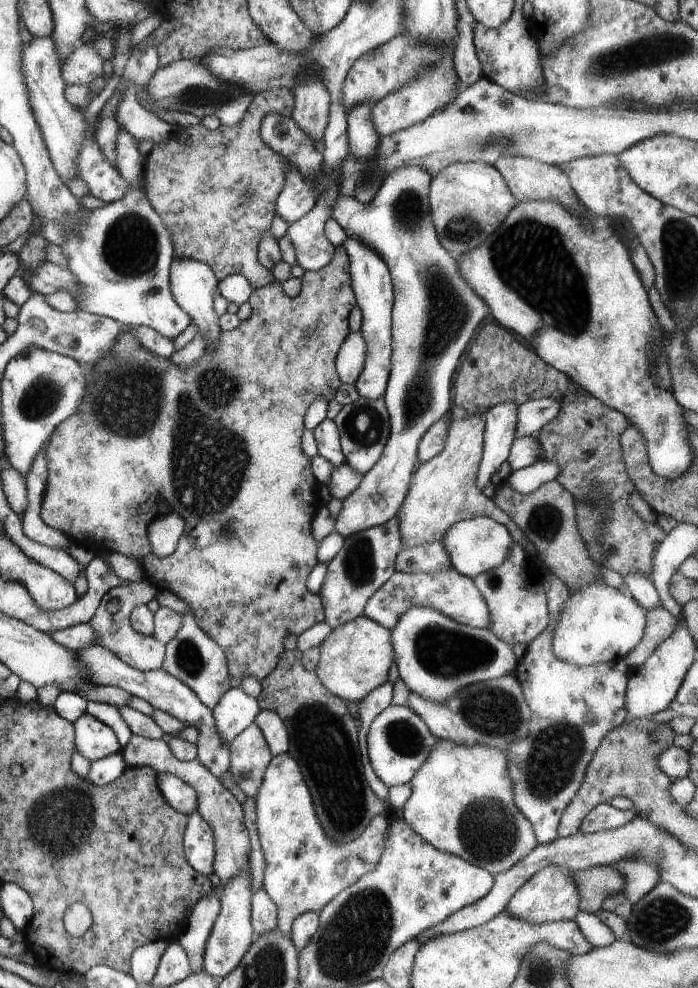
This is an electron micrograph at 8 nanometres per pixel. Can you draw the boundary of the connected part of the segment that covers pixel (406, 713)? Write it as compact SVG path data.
M389 705L373 718L366 736L366 751L375 776L387 788L407 783L425 762L435 739L413 710L405 705Z

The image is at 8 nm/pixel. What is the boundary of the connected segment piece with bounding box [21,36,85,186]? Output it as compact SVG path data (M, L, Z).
M32 37L21 50L21 74L24 74L25 86L28 86L28 95L32 101L32 111L36 117L37 126L40 126L44 137L45 150L57 172L59 180L67 186L67 182L77 179L75 172L75 156L79 152L83 132L85 132L85 118L80 108L71 106L64 96L64 82L60 74L57 48L53 46L51 37Z

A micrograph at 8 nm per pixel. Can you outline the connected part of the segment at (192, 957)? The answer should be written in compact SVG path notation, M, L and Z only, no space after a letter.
M215 873L207 877L211 884L211 892L201 896L197 904L191 908L187 916L186 927L178 941L186 952L188 964L192 972L202 970L201 958L205 950L205 942L209 936L209 930L213 926L213 920L220 909L219 898L215 894L215 886L220 884L220 880Z

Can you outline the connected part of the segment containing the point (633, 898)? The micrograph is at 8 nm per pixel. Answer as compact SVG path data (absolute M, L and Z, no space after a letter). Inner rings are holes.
M622 858L621 862L610 867L615 868L625 878L625 886L621 893L632 904L643 898L653 886L660 882L657 868L635 858Z

